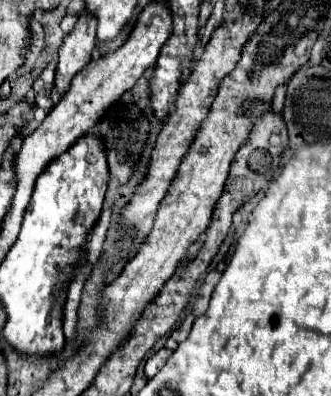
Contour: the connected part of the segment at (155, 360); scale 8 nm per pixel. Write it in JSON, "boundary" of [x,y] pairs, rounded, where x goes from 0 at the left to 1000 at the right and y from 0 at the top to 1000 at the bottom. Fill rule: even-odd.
{"boundary":[[[480,881],[468,896],[456,896],[450,907],[444,907],[444,917],[438,917],[438,947],[456,957],[492,922],[498,922],[498,912],[517,902],[517,881]]]}

